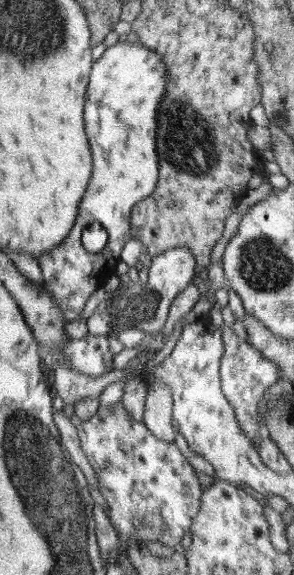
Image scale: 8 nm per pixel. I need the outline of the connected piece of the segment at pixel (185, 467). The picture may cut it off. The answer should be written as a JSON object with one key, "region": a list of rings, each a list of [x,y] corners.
{"region":[[[122,402],[101,405],[87,420],[74,414],[71,422],[76,427],[88,463],[96,471],[97,489],[108,505],[107,517],[118,535],[119,553],[128,555],[129,548],[135,544],[145,545],[158,541],[160,545],[174,548],[181,543],[184,535],[191,532],[194,517],[201,507],[204,489],[196,471],[176,444],[158,439],[142,422],[126,411]]]}

